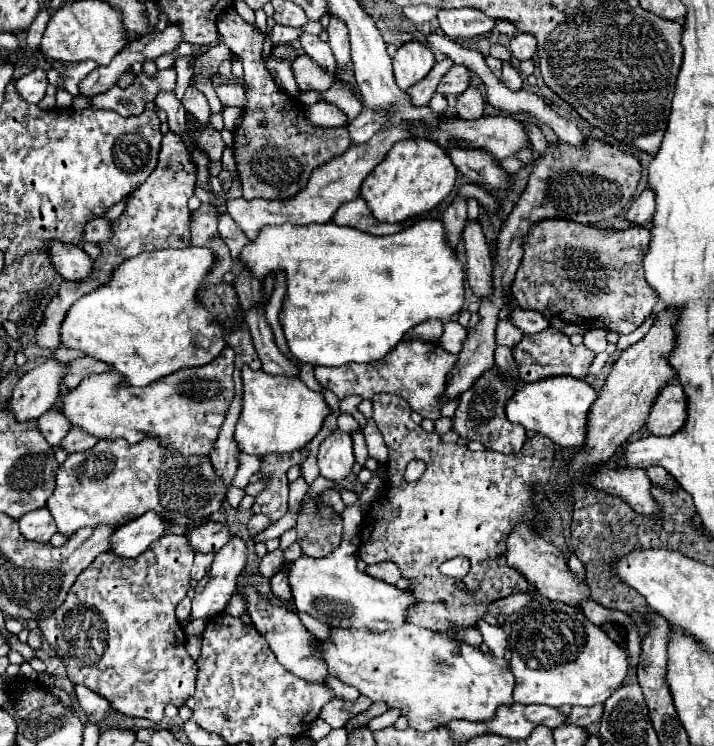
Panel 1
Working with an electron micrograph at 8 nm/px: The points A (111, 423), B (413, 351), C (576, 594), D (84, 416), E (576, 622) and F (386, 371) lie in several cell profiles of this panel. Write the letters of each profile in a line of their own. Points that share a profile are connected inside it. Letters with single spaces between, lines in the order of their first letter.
A D
B F
C
E

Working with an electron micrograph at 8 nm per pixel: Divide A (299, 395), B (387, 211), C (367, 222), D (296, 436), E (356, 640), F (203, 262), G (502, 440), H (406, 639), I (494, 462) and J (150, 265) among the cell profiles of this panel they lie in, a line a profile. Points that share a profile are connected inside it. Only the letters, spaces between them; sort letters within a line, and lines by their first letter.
A D
B
C
E H
F J
G
I

